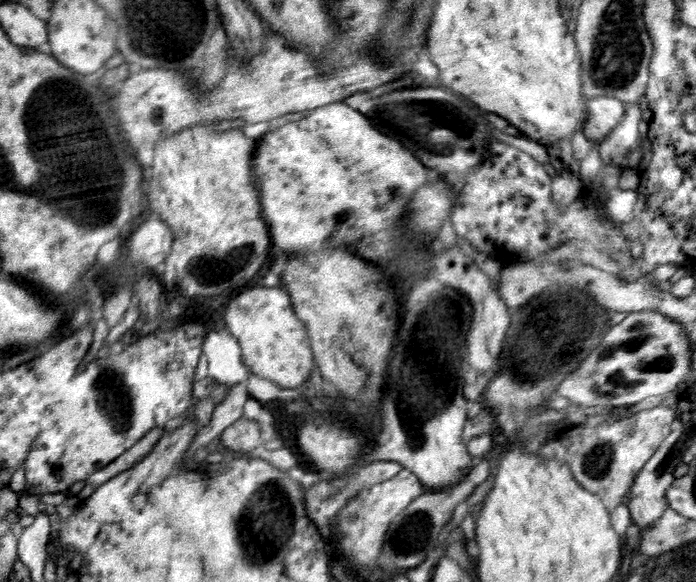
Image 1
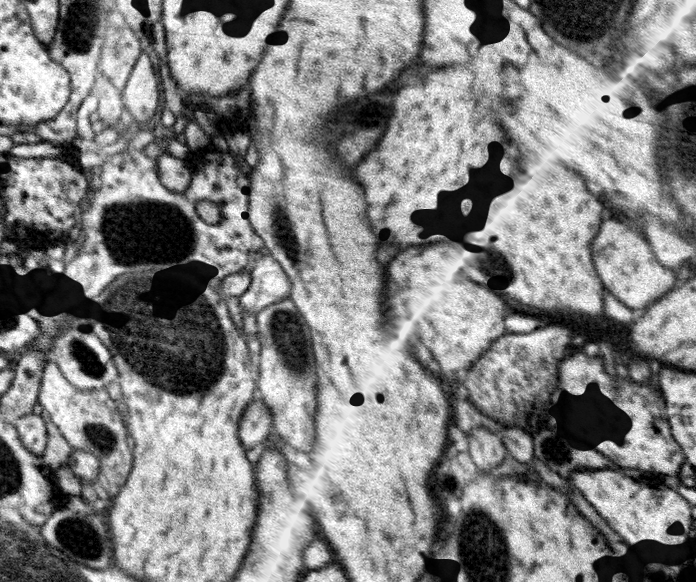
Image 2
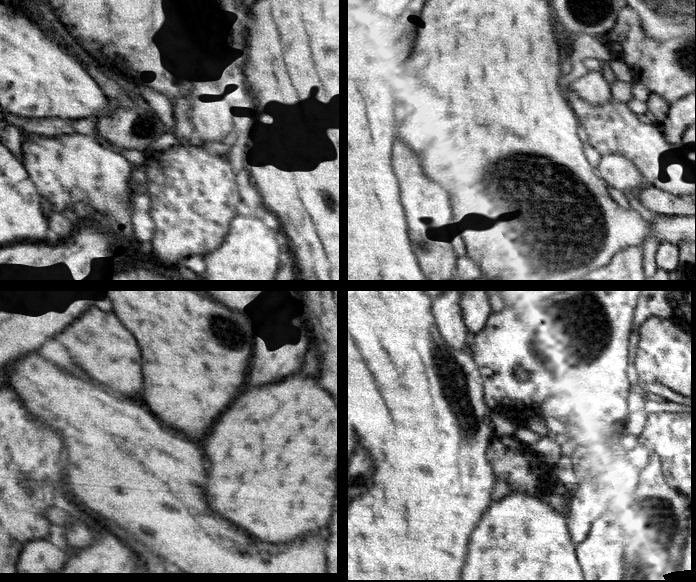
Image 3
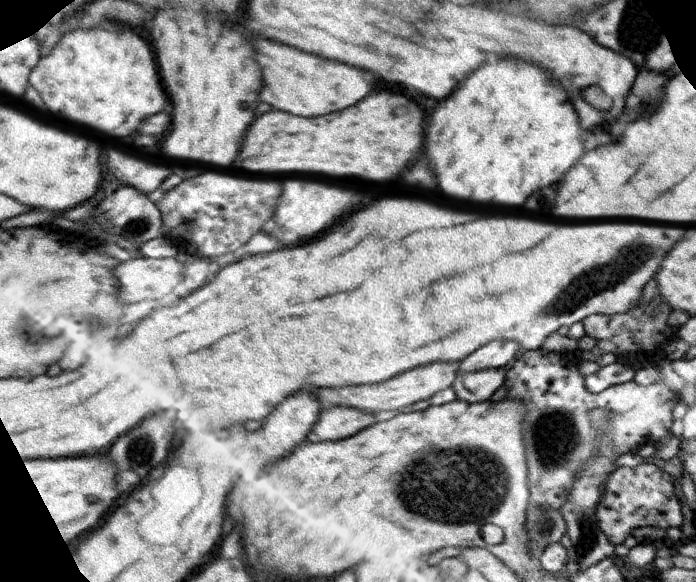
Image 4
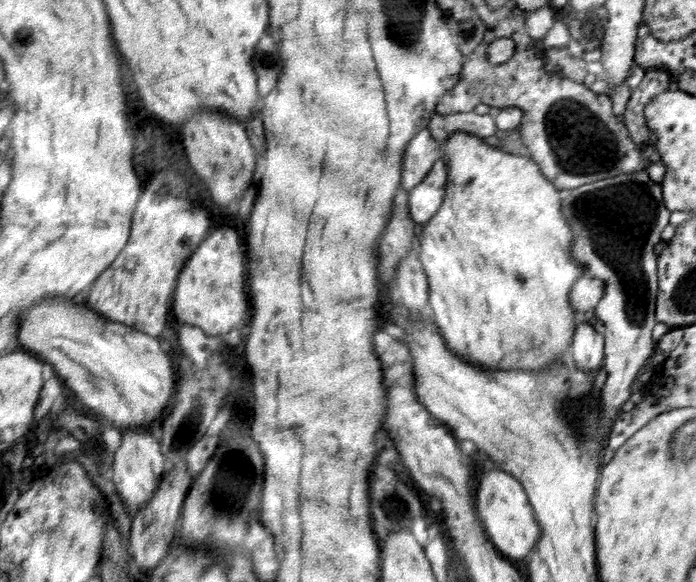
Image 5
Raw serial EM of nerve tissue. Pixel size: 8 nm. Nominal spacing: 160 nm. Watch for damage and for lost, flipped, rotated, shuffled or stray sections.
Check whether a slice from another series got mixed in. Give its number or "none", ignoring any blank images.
none

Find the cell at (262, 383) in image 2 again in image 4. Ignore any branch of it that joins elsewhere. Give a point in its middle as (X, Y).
(419, 383)

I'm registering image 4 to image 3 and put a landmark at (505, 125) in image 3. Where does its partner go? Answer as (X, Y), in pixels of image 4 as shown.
(359, 509)

